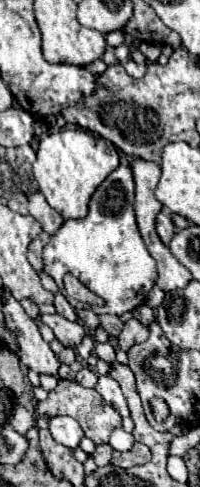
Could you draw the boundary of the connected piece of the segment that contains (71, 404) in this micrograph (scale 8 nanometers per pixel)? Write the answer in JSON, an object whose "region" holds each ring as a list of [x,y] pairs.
{"region":[[[60,379],[56,389],[48,393],[48,399],[36,403],[36,409],[38,409],[38,415],[48,417],[48,419],[56,417],[56,415],[70,415],[70,417],[74,417],[80,423],[84,435],[88,439],[92,439],[96,445],[106,443],[110,433],[112,433],[112,429],[120,427],[120,421],[122,421],[118,411],[114,411],[114,407],[106,405],[102,395],[96,389],[86,389],[78,381],[66,381],[66,379]]]}

